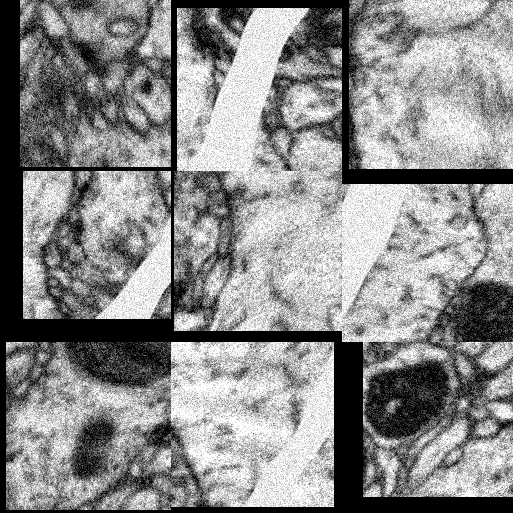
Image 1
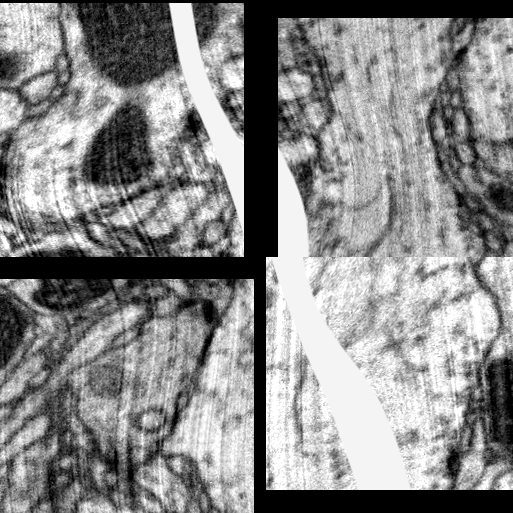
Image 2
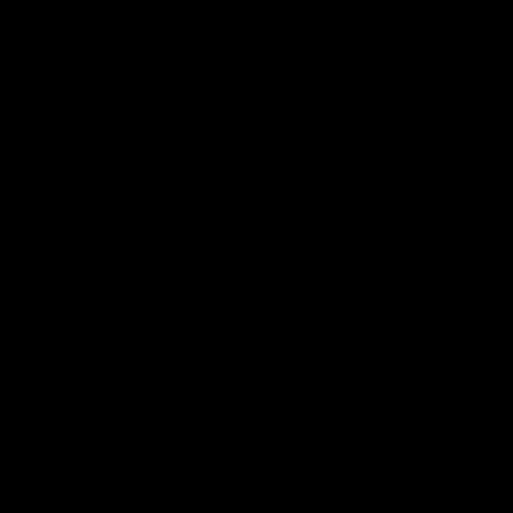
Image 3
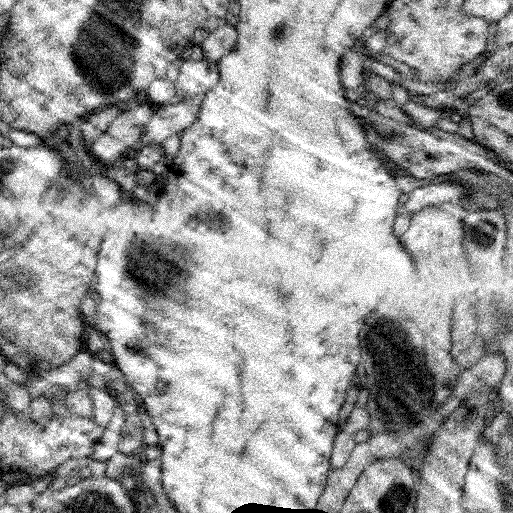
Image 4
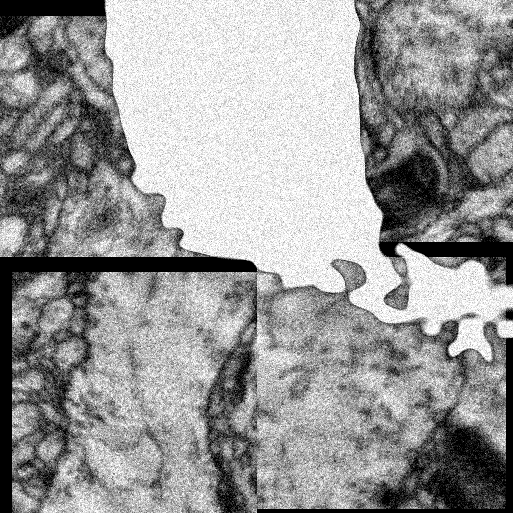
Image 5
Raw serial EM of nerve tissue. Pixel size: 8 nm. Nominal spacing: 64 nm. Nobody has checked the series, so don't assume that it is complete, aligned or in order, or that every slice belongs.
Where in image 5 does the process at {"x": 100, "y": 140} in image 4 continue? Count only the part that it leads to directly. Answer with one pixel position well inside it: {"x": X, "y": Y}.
{"x": 485, "y": 166}

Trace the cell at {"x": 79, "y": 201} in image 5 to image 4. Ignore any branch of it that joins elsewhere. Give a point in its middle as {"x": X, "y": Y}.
{"x": 23, "y": 449}

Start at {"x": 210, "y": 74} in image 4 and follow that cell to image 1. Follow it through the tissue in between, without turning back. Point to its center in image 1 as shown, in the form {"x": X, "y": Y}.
{"x": 168, "y": 456}

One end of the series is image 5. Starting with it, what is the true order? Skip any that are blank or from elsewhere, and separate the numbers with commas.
5, 1, 2, 4

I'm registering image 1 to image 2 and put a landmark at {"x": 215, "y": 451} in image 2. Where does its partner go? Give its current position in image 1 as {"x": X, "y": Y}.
{"x": 181, "y": 402}

